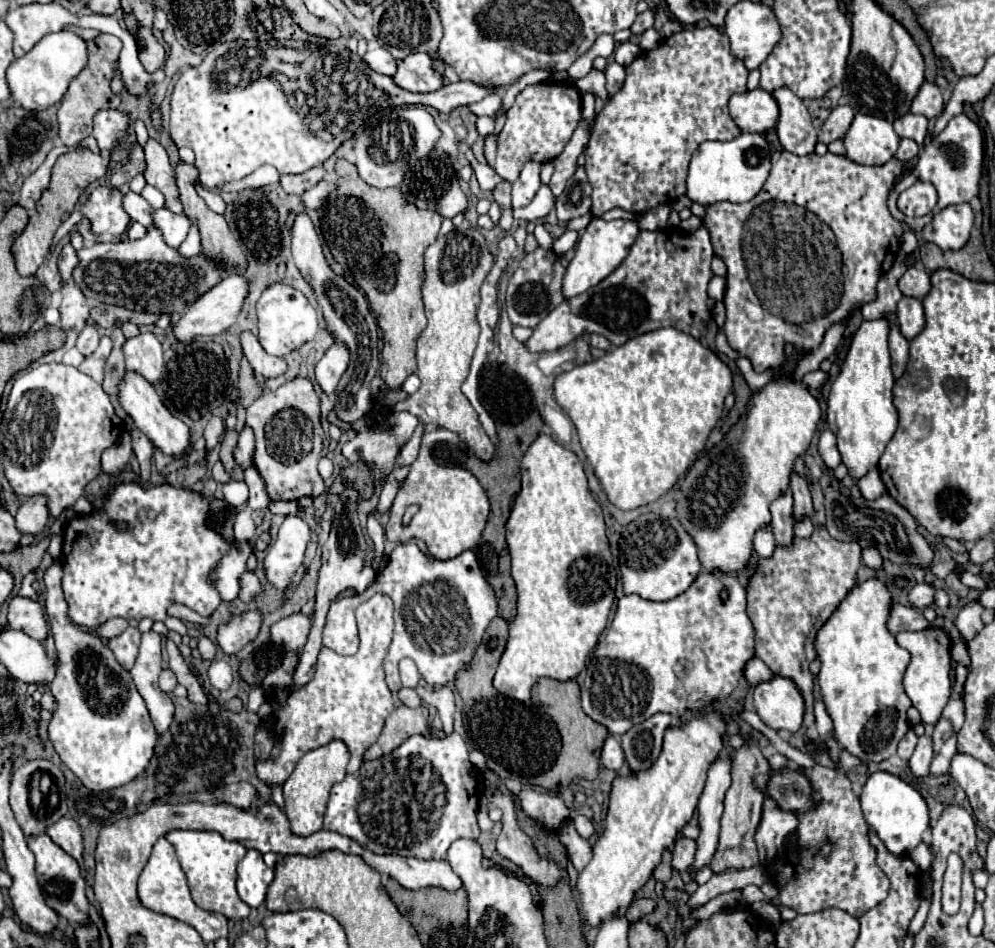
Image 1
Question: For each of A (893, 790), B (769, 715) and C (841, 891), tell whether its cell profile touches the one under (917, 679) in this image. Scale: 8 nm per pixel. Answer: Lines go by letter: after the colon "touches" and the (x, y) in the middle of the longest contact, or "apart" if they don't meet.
A: apart
B: apart
C: apart

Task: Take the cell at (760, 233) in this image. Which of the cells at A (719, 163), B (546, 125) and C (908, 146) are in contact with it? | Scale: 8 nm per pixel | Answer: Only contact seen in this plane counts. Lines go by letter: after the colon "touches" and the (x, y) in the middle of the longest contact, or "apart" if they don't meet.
A: touches (754, 195)
B: apart
C: touches (901, 160)

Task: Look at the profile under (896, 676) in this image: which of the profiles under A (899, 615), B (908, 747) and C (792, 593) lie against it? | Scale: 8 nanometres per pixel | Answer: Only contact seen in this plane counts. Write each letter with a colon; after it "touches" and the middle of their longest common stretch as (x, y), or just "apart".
A: touches (888, 621)
B: touches (902, 738)
C: touches (827, 620)

